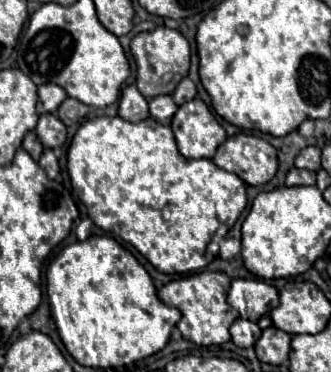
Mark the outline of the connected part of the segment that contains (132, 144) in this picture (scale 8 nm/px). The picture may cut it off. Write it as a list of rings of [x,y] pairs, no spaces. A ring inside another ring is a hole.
[[[120,116],[86,120],[70,142],[66,170],[72,180],[72,194],[86,206],[92,222],[132,244],[156,270],[164,274],[196,272],[210,264],[218,256],[220,240],[234,226],[248,202],[246,184],[236,174],[218,168],[208,158],[184,158],[176,148],[172,130],[154,118],[136,124]]]

